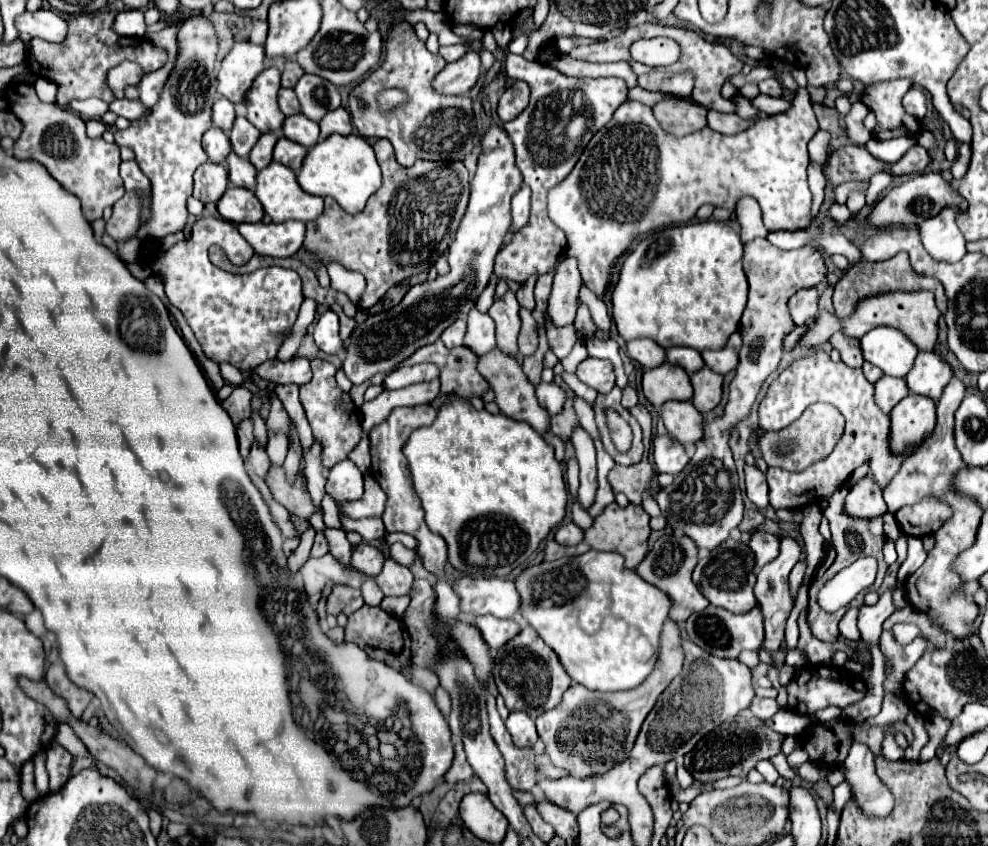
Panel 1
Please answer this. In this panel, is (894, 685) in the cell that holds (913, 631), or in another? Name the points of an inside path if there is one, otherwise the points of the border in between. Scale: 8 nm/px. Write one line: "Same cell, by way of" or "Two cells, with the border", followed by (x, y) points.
Two cells, with the border (892, 629), (895, 640), (903, 646), (910, 644), (920, 635)

